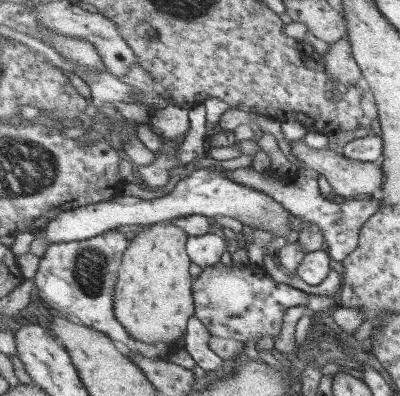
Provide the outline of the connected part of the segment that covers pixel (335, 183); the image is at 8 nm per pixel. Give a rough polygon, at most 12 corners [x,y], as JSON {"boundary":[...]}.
{"boundary":[[288,143],[303,166],[326,178],[336,197],[382,190],[381,163],[334,149]]}

